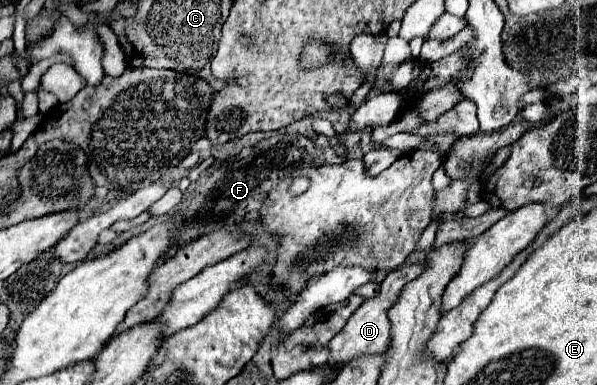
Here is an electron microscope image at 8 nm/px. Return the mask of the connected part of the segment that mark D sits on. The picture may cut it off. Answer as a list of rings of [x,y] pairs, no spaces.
[[[426,261],[424,263],[414,263],[414,265],[402,265],[394,271],[390,271],[382,285],[380,285],[380,291],[376,297],[372,299],[366,299],[362,307],[358,307],[354,311],[354,315],[350,317],[350,321],[346,323],[346,327],[330,341],[330,361],[326,361],[328,365],[344,365],[348,361],[352,361],[354,357],[358,357],[360,353],[384,353],[388,347],[390,347],[390,319],[388,319],[388,311],[390,307],[398,301],[402,289],[406,283],[410,283],[412,279],[420,277],[426,269]]]

